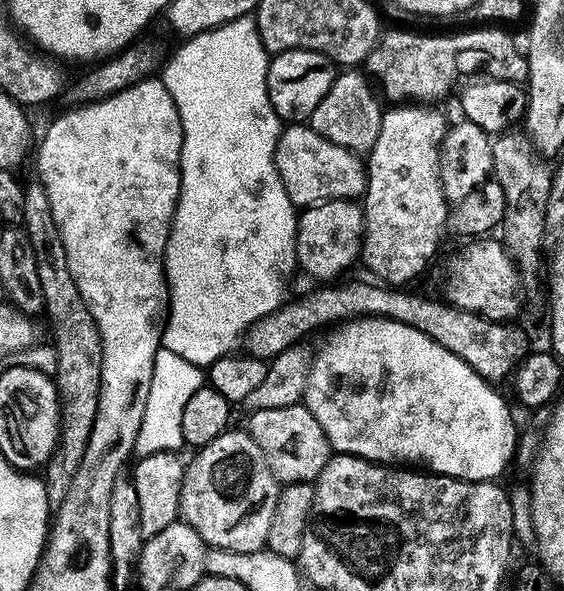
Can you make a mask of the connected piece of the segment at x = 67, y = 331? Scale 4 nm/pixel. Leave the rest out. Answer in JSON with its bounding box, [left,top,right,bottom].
[20,180,102,510]

